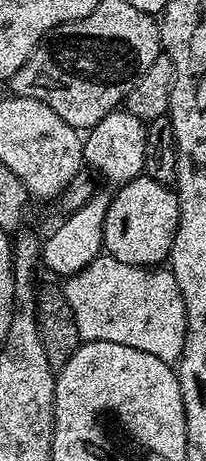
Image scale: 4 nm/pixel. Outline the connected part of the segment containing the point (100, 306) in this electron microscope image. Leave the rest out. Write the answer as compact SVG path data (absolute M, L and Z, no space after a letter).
M102 253L63 286L81 342L112 342L134 347L168 364L179 360L185 343L185 301L171 270L147 269Z

